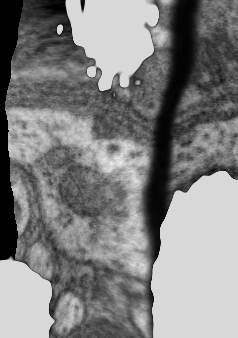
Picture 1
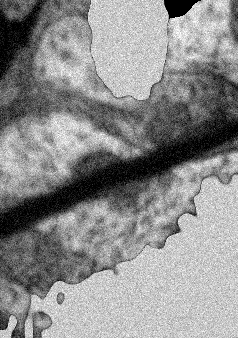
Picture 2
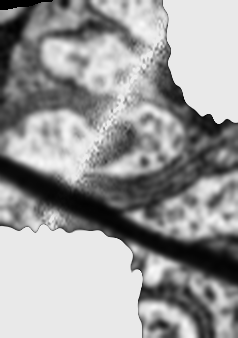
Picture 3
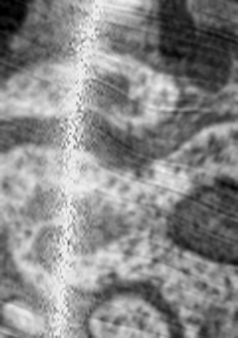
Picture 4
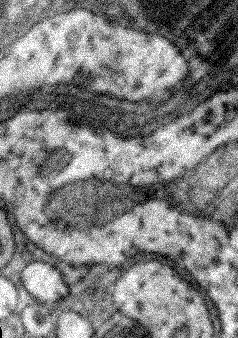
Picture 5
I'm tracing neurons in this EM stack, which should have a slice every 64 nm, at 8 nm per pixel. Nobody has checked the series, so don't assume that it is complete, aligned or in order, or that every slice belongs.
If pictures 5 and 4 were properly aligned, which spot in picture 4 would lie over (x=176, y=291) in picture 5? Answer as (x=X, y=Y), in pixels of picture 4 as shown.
(x=147, y=313)

